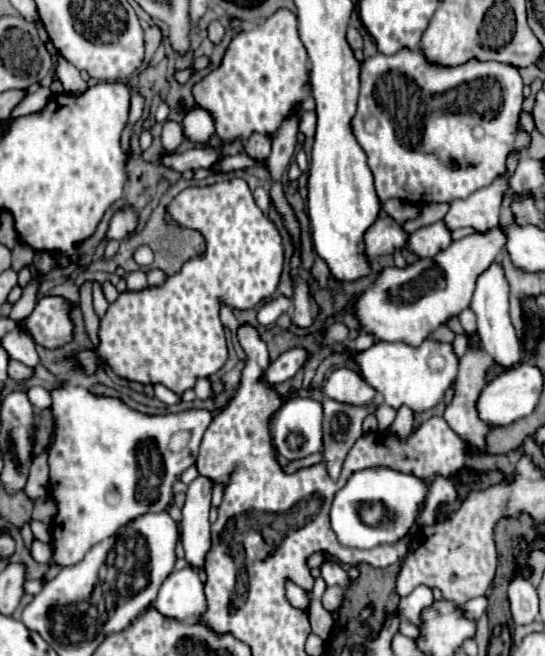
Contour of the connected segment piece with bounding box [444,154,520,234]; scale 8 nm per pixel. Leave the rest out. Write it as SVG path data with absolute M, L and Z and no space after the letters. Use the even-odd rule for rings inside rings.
M518 154L510 156L506 174L498 176L496 182L492 182L488 188L476 190L464 200L452 200L450 210L444 218L446 226L450 226L450 230L456 230L460 226L472 226L480 234L496 228L498 218L500 218L502 190L506 190L506 180L514 172L518 160L520 160Z

